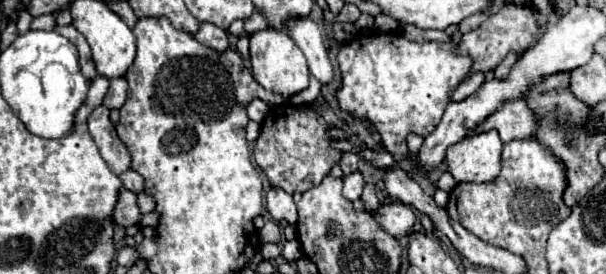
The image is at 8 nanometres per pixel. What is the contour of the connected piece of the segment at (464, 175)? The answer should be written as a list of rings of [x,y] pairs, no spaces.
[[[484,131],[466,137],[448,147],[446,165],[456,183],[494,181],[502,167],[502,141],[496,131]]]

